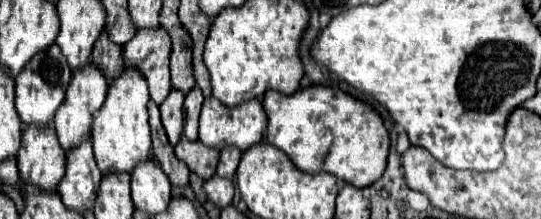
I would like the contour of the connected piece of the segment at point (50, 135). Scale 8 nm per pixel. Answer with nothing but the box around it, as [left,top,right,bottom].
[16,126,66,190]

